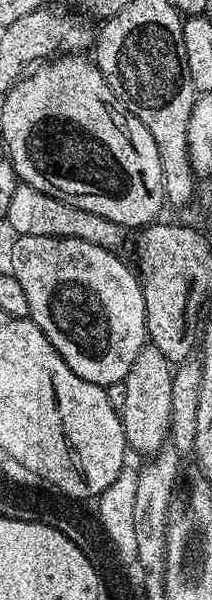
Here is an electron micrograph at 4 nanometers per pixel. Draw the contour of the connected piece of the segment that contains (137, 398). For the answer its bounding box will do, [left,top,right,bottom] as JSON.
[120,343,174,458]

